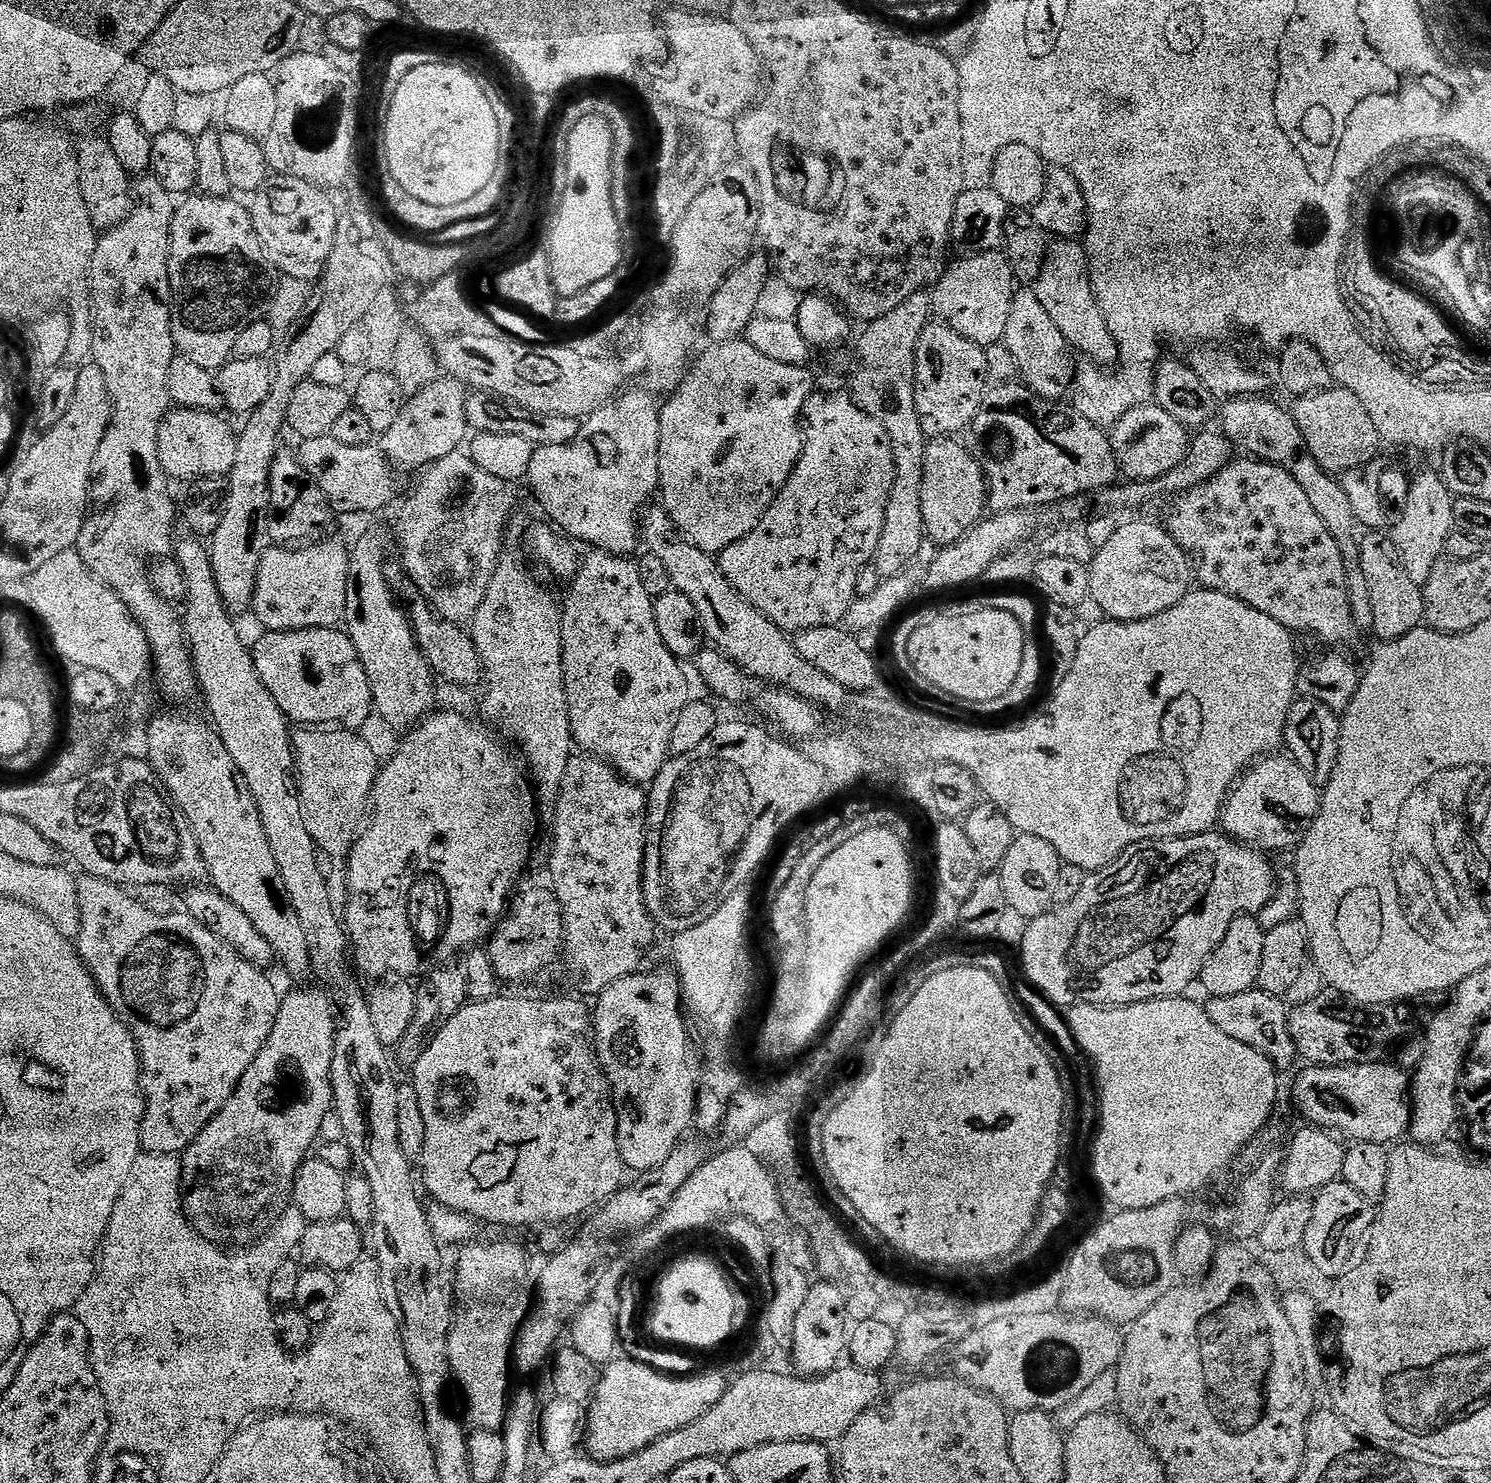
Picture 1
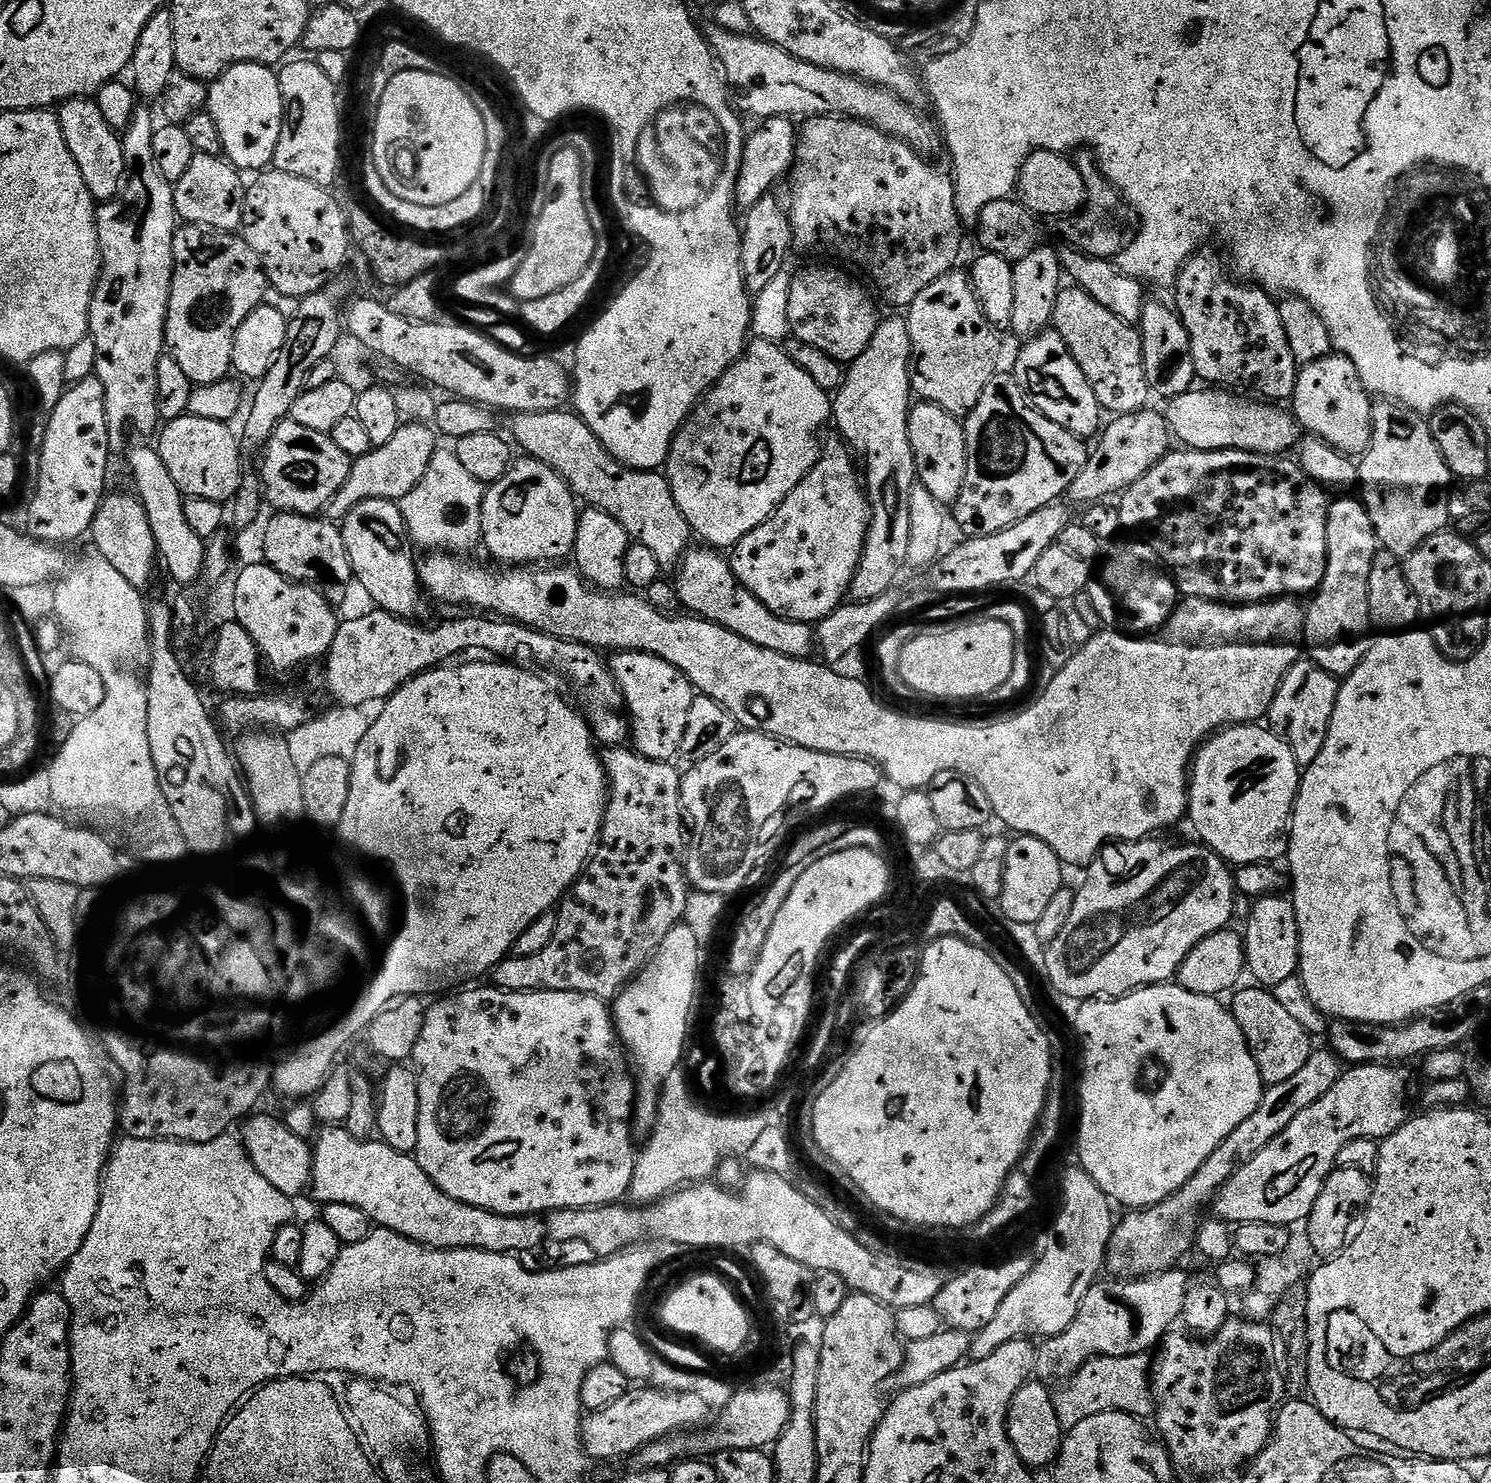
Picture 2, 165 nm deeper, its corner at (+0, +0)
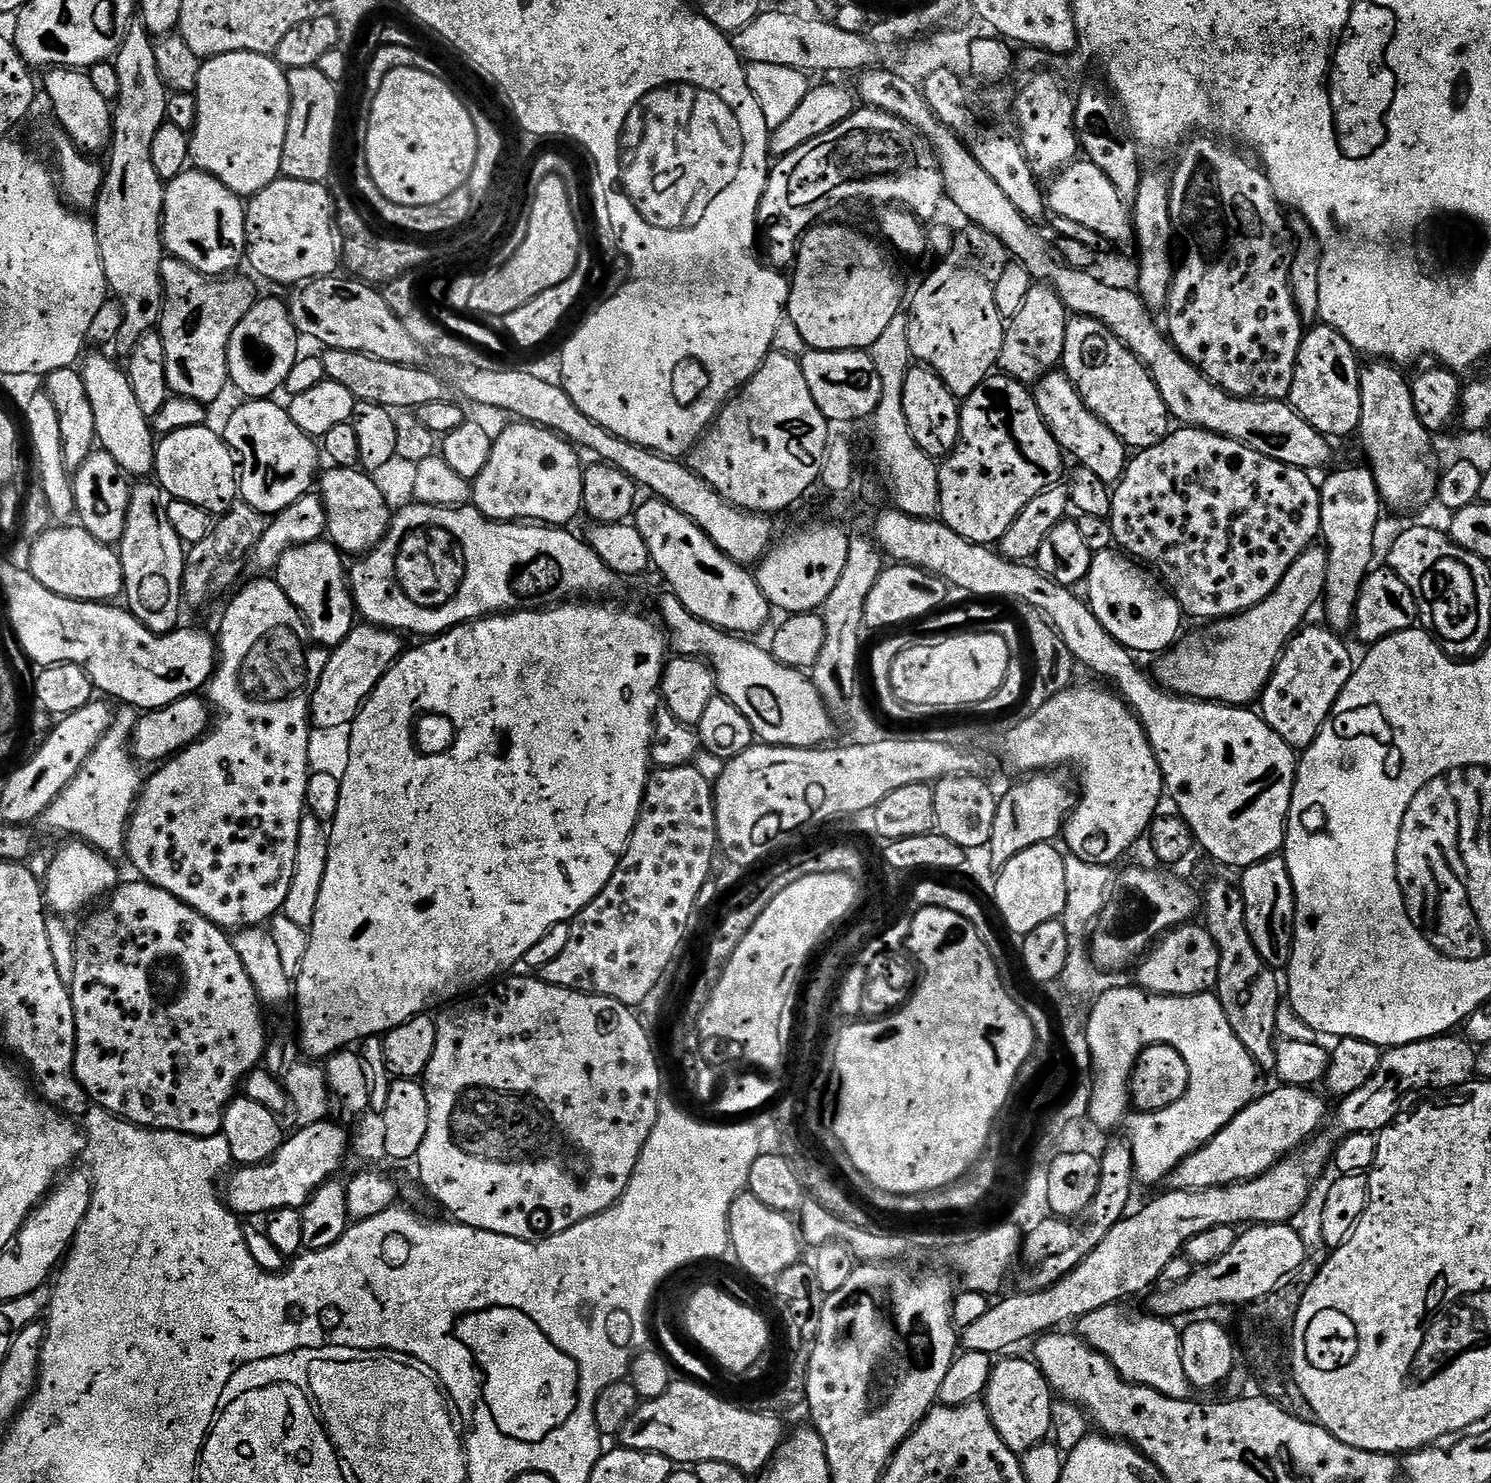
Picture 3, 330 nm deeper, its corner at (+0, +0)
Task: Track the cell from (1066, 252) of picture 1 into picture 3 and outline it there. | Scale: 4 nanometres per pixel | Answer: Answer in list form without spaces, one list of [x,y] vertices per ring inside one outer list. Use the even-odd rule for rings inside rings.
[[[1078,316],[1069,319],[1066,326],[1066,342],[1064,343],[1064,359],[1062,371],[1070,378],[1070,382],[1078,390],[1084,404],[1105,424],[1110,431],[1118,434],[1118,438],[1129,449],[1143,450],[1162,442],[1170,431],[1170,417],[1166,402],[1162,402],[1162,394],[1152,380],[1143,362],[1120,341],[1102,322],[1090,316]]]

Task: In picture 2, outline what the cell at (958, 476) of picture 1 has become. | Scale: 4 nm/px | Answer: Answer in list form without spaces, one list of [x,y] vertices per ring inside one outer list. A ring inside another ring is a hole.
[[[916,402],[913,403],[912,412],[908,416],[908,433],[910,450],[914,450],[919,487],[930,490],[930,494],[934,494],[940,504],[955,504],[968,469],[968,447],[963,423],[946,410],[942,410],[942,406]]]

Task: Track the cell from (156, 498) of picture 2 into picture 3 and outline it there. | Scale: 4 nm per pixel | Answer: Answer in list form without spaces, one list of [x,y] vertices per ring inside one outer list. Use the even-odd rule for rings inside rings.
[[[96,350],[93,356],[85,355],[82,360],[84,368],[79,369],[82,382],[86,386],[86,395],[90,397],[90,407],[94,409],[94,426],[99,447],[108,452],[110,458],[114,458],[114,462],[118,462],[120,469],[129,477],[151,477],[156,466],[153,425],[150,418],[142,414],[142,409],[134,398],[127,371],[100,352],[103,351]]]

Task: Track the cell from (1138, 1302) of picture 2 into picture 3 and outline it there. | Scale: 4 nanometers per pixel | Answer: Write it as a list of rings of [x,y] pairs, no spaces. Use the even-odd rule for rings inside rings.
[[[1291,1223],[1258,1224],[1241,1231],[1222,1258],[1213,1264],[1197,1267],[1192,1276],[1180,1284],[1165,1287],[1152,1300],[1151,1311],[1161,1318],[1177,1318],[1187,1312],[1204,1314],[1207,1308],[1219,1304],[1240,1304],[1247,1306],[1268,1296],[1281,1287],[1293,1272],[1305,1267],[1306,1253],[1302,1238],[1293,1230]]]

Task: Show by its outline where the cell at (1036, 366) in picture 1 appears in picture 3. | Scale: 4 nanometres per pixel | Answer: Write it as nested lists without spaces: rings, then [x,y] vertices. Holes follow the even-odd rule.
[[[1063,371],[1047,372],[1034,385],[1036,405],[1052,432],[1054,439],[1059,442],[1061,449],[1069,457],[1076,459],[1075,463],[1081,468],[1091,470],[1097,478],[1109,486],[1119,484],[1124,476],[1124,469],[1128,467],[1130,459],[1129,449],[1108,427],[1101,422],[1092,411],[1086,407],[1078,390],[1070,382],[1070,378]]]

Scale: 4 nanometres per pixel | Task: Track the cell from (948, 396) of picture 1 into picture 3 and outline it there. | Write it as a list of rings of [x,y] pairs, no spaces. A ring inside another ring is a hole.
[[[975,226],[965,229],[961,236],[959,233],[953,239],[950,254],[937,263],[940,265],[925,278],[924,285],[913,296],[911,293],[912,309],[907,309],[906,312],[913,361],[936,372],[938,378],[946,382],[946,386],[958,398],[969,396],[971,392],[978,390],[980,383],[993,375],[1000,363],[1006,324],[994,302],[994,290],[998,278],[1010,263],[1008,251],[998,238],[994,238],[994,234]]]

